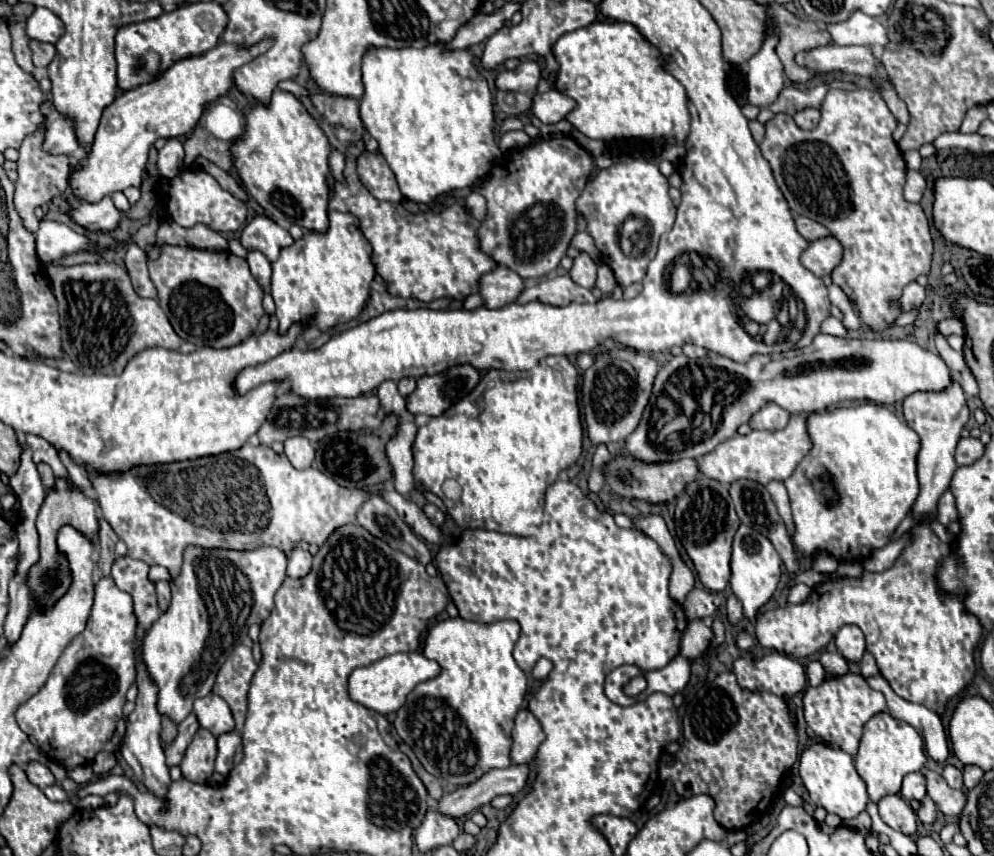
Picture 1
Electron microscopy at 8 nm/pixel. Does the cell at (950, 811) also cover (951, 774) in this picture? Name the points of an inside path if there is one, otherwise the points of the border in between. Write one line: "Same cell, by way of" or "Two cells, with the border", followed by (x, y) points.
Two cells, with the border (940, 771), (940, 774), (943, 776), (943, 779), (947, 782), (947, 785), (950, 785), (953, 789), (965, 790)

